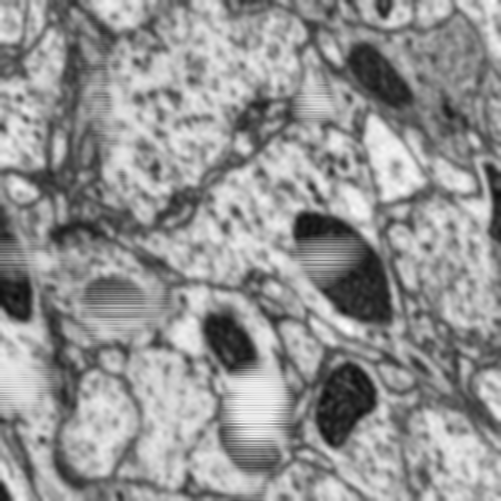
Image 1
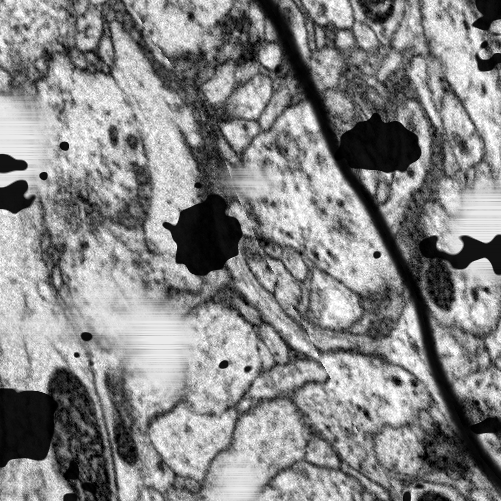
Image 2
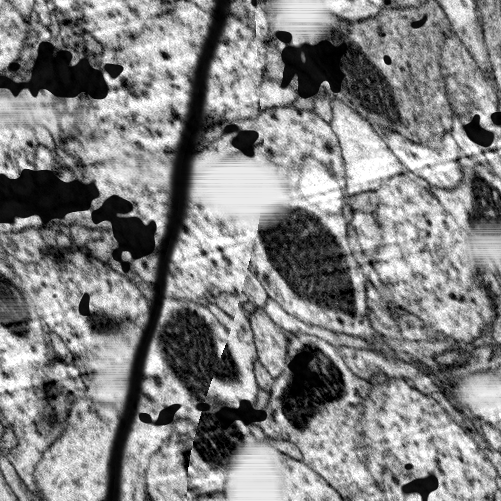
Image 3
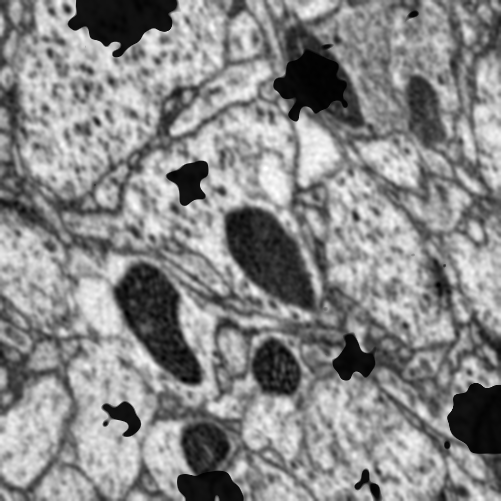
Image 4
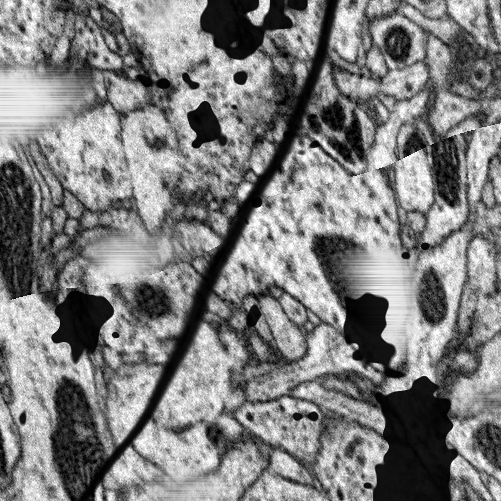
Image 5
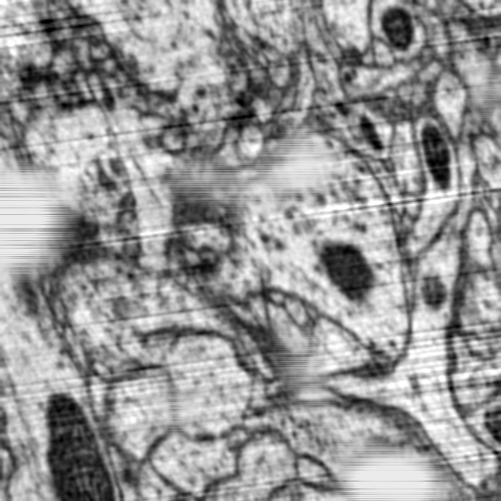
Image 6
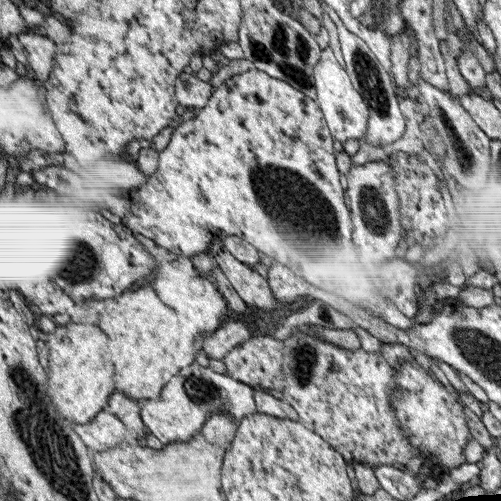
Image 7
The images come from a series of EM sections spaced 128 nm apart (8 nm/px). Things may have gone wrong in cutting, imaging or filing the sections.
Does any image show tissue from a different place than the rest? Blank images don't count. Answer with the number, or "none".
none

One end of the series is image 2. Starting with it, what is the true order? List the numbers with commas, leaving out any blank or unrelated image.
2, 6, 5, 7, 1, 3, 4

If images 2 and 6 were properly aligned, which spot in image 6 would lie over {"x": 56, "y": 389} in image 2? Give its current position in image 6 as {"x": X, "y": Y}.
{"x": 62, "y": 419}

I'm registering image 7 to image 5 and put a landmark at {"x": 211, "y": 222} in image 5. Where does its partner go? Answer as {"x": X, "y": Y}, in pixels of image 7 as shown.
{"x": 151, "y": 162}

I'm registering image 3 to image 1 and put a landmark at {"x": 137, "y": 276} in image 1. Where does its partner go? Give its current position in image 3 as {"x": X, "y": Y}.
{"x": 141, "y": 305}

